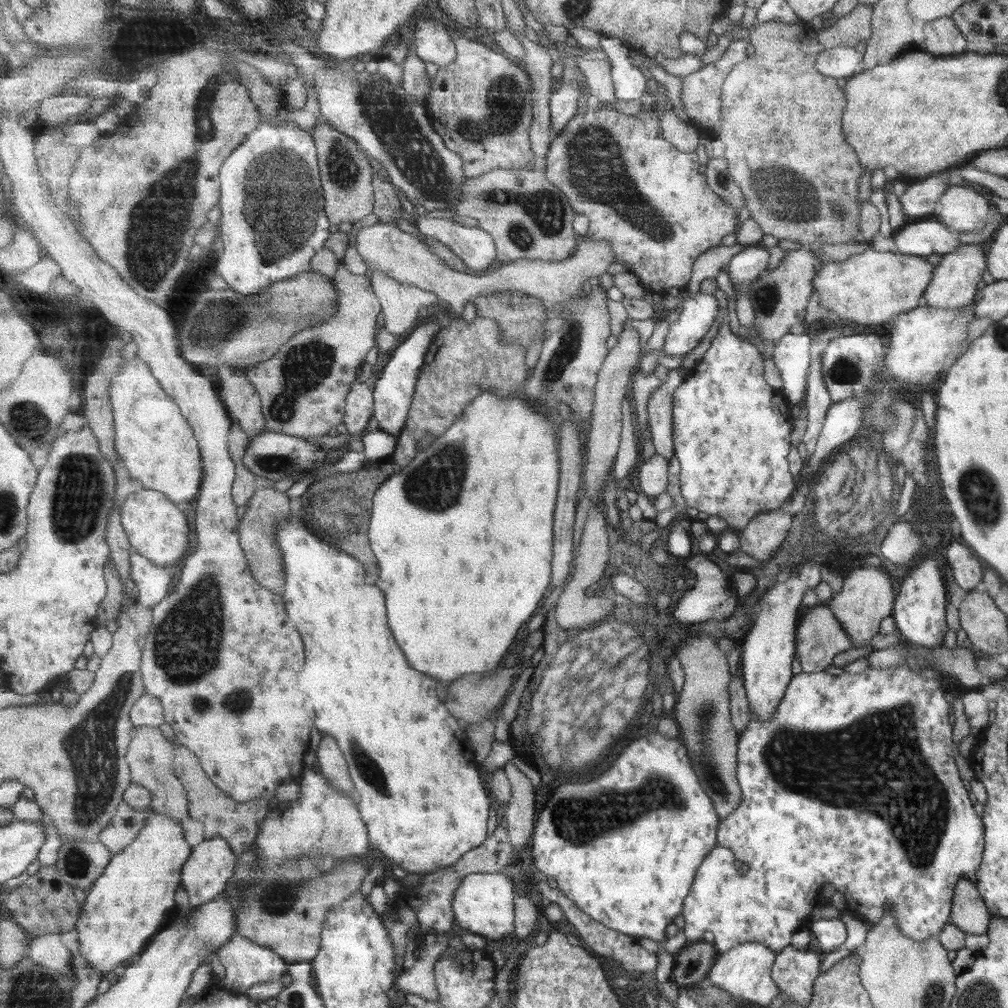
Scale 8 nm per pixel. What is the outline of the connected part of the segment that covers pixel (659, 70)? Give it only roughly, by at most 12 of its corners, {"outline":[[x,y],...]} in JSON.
{"outline":[[633,49],[631,58],[641,62],[654,79],[667,88],[674,113],[690,118],[682,104],[682,78],[674,76],[650,57]]}

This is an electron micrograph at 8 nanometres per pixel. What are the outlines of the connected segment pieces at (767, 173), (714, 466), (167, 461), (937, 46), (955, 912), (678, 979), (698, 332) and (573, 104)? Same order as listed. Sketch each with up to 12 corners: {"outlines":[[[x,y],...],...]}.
{"outlines":[[[806,22],[755,23],[715,138],[761,229],[858,237],[846,100]],[[724,320],[673,392],[689,507],[737,530],[795,492],[793,420]],[[137,356],[110,390],[115,448],[176,505],[202,490],[178,402]],[[949,17],[924,22],[921,46],[958,55],[966,40]],[[975,884],[954,886],[949,922],[986,934],[991,914]],[[705,940],[675,956],[670,980],[686,989],[708,976],[719,954]],[[713,295],[687,296],[662,354],[697,346],[717,316]],[[562,81],[550,111],[556,136],[578,114],[577,81]]]}

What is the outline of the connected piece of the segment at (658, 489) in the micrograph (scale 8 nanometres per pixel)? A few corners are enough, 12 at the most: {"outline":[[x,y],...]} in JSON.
{"outline":[[655,453],[639,468],[639,489],[653,499],[669,487],[669,463]]}

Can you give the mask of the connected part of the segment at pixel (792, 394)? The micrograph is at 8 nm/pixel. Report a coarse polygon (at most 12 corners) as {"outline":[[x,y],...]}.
{"outline":[[784,334],[769,354],[789,407],[806,387],[810,335]]}

